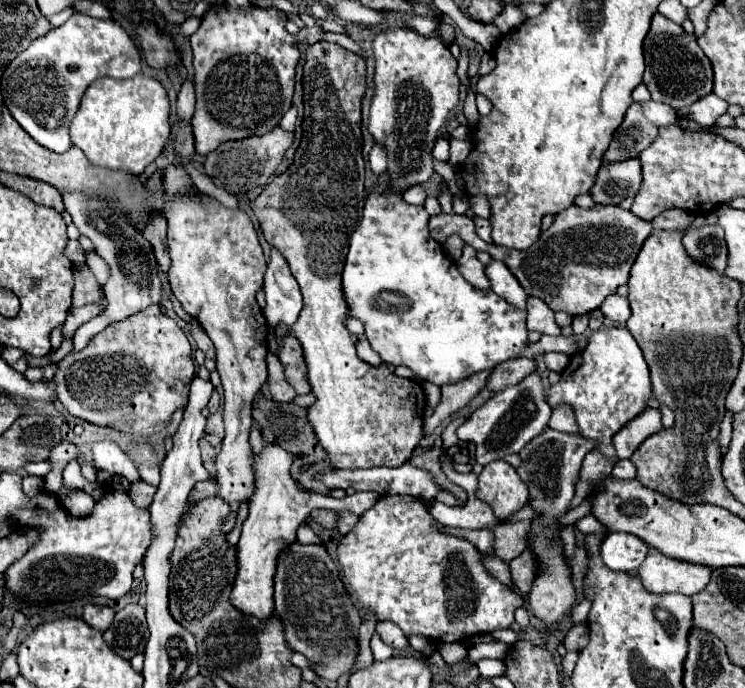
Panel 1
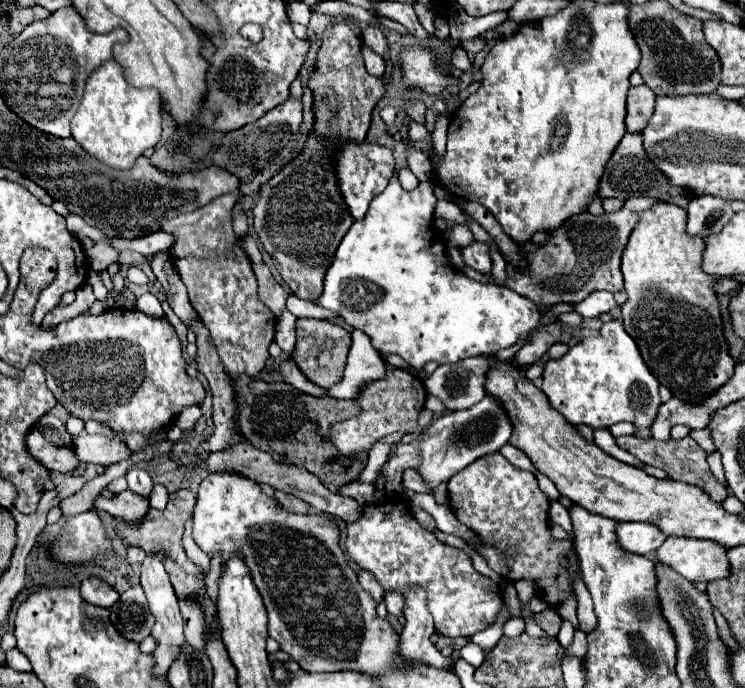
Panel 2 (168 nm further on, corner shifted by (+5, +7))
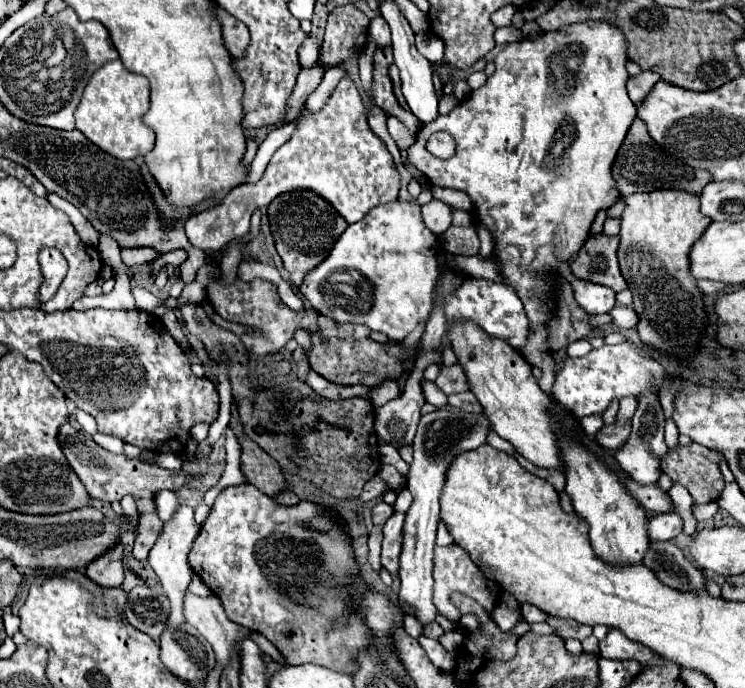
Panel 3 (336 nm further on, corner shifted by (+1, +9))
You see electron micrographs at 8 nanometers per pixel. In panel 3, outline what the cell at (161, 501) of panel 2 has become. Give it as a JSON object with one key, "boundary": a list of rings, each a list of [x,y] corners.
{"boundary":[[[179,506],[177,512],[171,516],[171,520],[163,522],[161,536],[155,542],[155,546],[151,548],[149,558],[147,558],[151,568],[159,576],[159,580],[161,580],[165,592],[167,592],[167,598],[171,600],[171,614],[169,614],[167,628],[169,626],[179,626],[179,624],[185,622],[185,616],[183,616],[183,594],[185,594],[185,588],[189,586],[189,582],[193,578],[193,568],[187,562],[187,554],[189,554],[191,544],[197,538],[197,534],[199,534],[199,524],[193,518],[193,508]]]}

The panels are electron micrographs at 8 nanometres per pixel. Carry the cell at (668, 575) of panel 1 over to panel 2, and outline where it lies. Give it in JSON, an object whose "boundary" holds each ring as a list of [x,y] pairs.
{"boundary":[[[669,536],[657,550],[657,562],[669,564],[687,580],[711,582],[729,576],[727,550],[713,540],[689,540],[681,536]]]}

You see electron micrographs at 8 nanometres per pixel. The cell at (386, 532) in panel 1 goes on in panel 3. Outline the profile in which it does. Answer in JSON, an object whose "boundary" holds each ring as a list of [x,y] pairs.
{"boundary":[[[449,544],[449,546],[435,546],[435,554],[433,554],[433,564],[435,564],[435,570],[433,570],[433,578],[435,578],[435,594],[433,594],[433,600],[435,600],[435,606],[439,613],[443,615],[449,621],[458,621],[462,614],[453,606],[451,602],[451,594],[453,592],[461,592],[473,600],[477,600],[485,610],[487,614],[491,616],[493,614],[493,608],[497,606],[499,602],[499,596],[501,596],[501,588],[493,582],[493,580],[487,580],[485,574],[477,568],[477,564],[469,558],[467,550],[463,550],[461,546],[457,544]]]}

